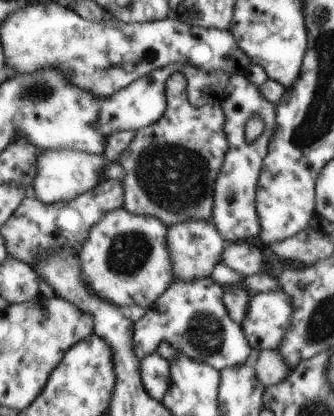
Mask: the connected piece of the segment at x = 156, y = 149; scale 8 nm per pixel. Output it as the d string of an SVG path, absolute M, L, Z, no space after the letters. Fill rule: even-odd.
M183 73L173 74L167 82L167 110L164 112L164 116L157 120L155 124L148 127L139 129L135 138L131 141L129 146L123 151L123 154L118 163L123 166L127 176L125 180L121 181L126 192L124 208L127 209L133 215L150 216L160 220L166 227L173 226L177 223L185 221L207 221L212 222L214 210L214 187L217 184L218 175L220 174L222 167L224 166L224 158L227 152L227 139L224 133L225 113L220 103L214 105L205 105L202 107L194 106L188 100L188 92L186 91L187 79Z

